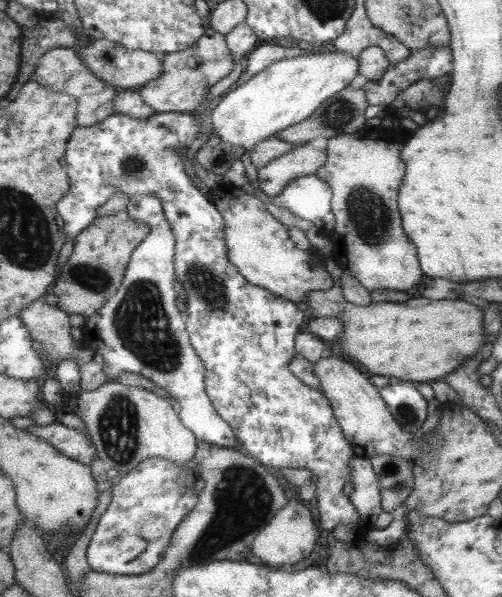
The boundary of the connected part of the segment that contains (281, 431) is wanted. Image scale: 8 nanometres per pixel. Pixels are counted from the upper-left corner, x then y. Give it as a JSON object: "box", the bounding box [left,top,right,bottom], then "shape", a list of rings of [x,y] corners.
{"box":[57,112,359,532],"shape":[[[196,112],[157,113],[143,120],[115,113],[92,127],[77,127],[69,140],[68,153],[65,155],[71,189],[57,205],[64,221],[65,235],[75,240],[97,218],[97,209],[117,190],[129,196],[129,199],[139,194],[153,194],[160,198],[165,217],[172,225],[173,236],[176,237],[174,266],[177,281],[181,281],[187,291],[189,337],[205,365],[208,396],[217,413],[236,433],[237,448],[257,458],[263,466],[270,469],[309,469],[316,479],[318,525],[328,532],[332,532],[337,525],[350,523],[357,529],[359,514],[350,499],[343,494],[345,485],[352,483],[350,464],[356,455],[355,450],[344,436],[328,398],[320,390],[302,382],[291,370],[296,337],[304,326],[305,313],[295,302],[253,285],[232,265],[225,238],[224,214],[219,209],[221,204],[215,199],[214,193],[201,189],[201,181],[197,181],[197,177],[193,177],[189,169],[185,169],[185,157],[181,155],[181,148],[188,150],[197,137],[198,120]]]}

